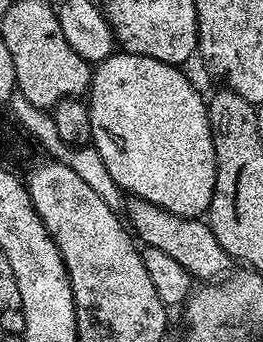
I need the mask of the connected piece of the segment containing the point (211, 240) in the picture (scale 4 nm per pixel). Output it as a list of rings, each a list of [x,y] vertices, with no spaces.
[[[131,198],[127,200],[125,220],[140,245],[148,244],[159,251],[160,257],[173,258],[173,262],[177,262],[180,268],[187,271],[188,277],[196,276],[199,282],[214,281],[232,267],[231,257],[217,242],[206,219],[178,216],[161,206],[153,206],[144,200]]]

